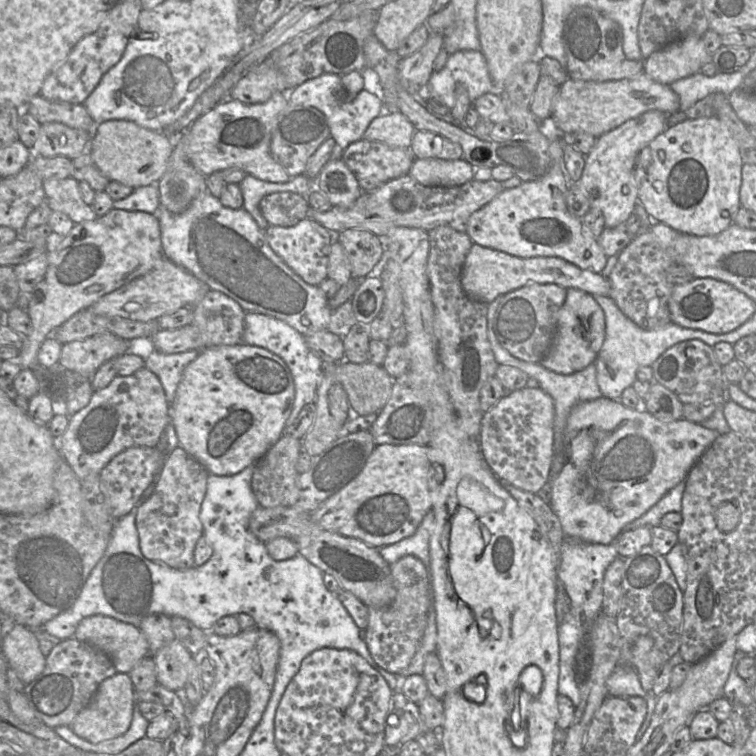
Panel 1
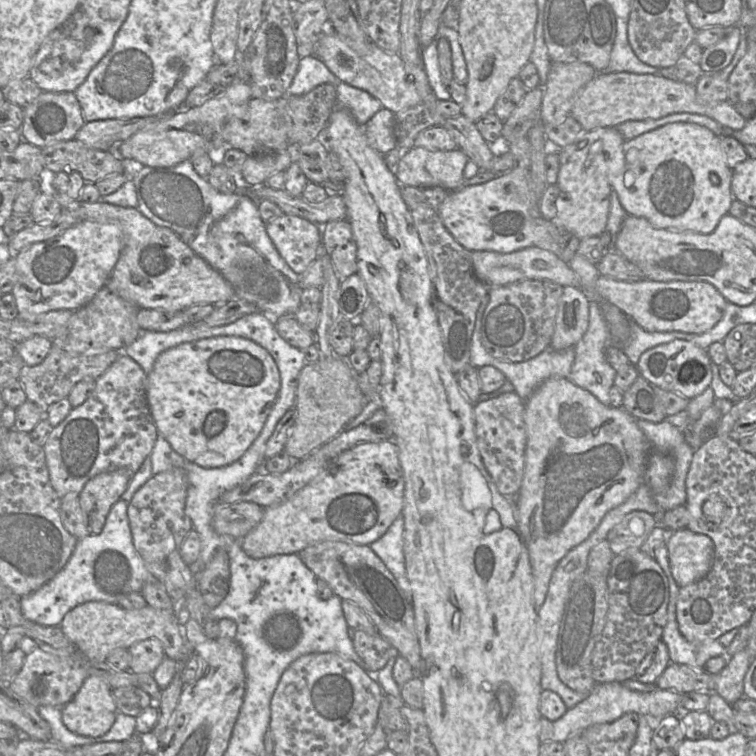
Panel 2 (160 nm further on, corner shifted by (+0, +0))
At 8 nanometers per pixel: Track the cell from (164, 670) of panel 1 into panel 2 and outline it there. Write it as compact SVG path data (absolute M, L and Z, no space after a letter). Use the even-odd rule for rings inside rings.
M157 638L138 641L127 650L131 655L130 671L134 674L152 674L165 657L162 643Z

